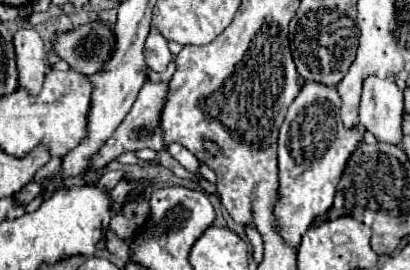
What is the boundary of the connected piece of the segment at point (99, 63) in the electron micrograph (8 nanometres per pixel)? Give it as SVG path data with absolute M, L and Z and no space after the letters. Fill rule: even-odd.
M92 19L70 31L58 31L52 39L52 51L66 61L72 71L88 77L102 71L114 45L114 29L100 19Z

